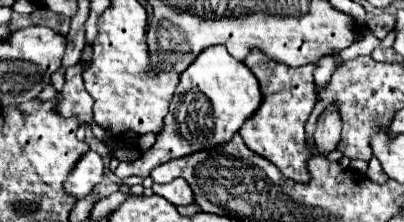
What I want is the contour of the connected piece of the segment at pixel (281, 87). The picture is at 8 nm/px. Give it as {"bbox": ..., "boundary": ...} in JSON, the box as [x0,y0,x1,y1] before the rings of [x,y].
{"bbox":[240,49,316,183],"boundary":[[[252,49],[246,57],[246,65],[252,69],[260,83],[262,91],[262,103],[258,111],[246,119],[246,123],[240,129],[240,135],[244,143],[254,151],[260,153],[264,159],[274,163],[286,177],[306,183],[306,161],[310,159],[310,153],[306,149],[306,131],[304,125],[316,105],[316,85],[314,85],[314,71],[316,65],[302,65],[302,67],[288,67],[282,63],[272,61],[266,53]]]}

